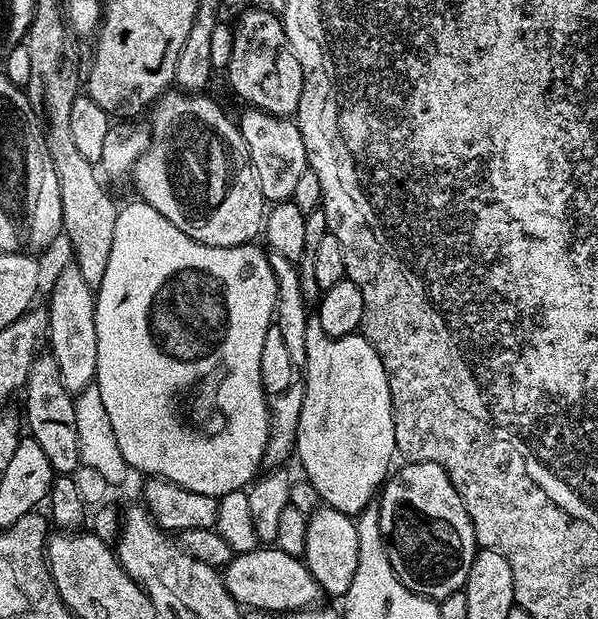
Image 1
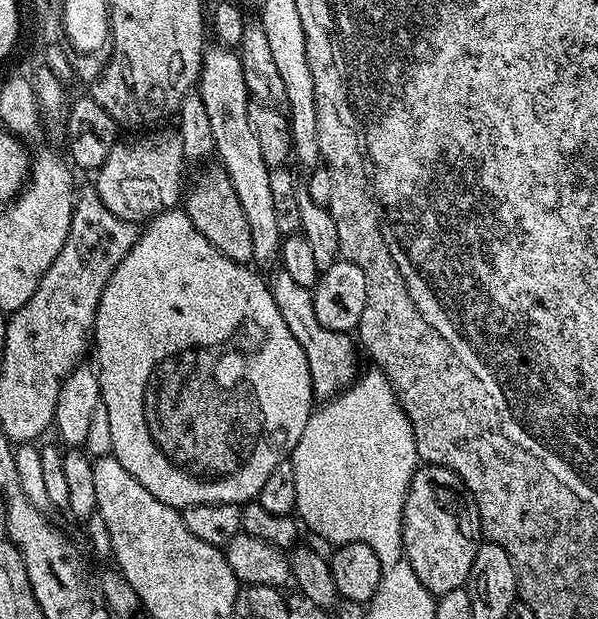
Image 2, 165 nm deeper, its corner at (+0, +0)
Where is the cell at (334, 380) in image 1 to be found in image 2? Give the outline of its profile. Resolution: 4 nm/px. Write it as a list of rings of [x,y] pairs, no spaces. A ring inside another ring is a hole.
[[[276,270],[273,276],[267,277],[267,282],[270,294],[282,314],[282,322],[286,322],[286,330],[294,334],[298,346],[302,346],[302,354],[306,354],[306,362],[310,366],[313,397],[331,398],[340,395],[358,375],[357,345],[353,337],[346,332],[326,330],[326,326],[322,326],[314,314],[312,289],[298,286],[298,282],[290,278],[290,274],[286,274],[283,270]],[[352,340],[354,345],[352,345]]]

